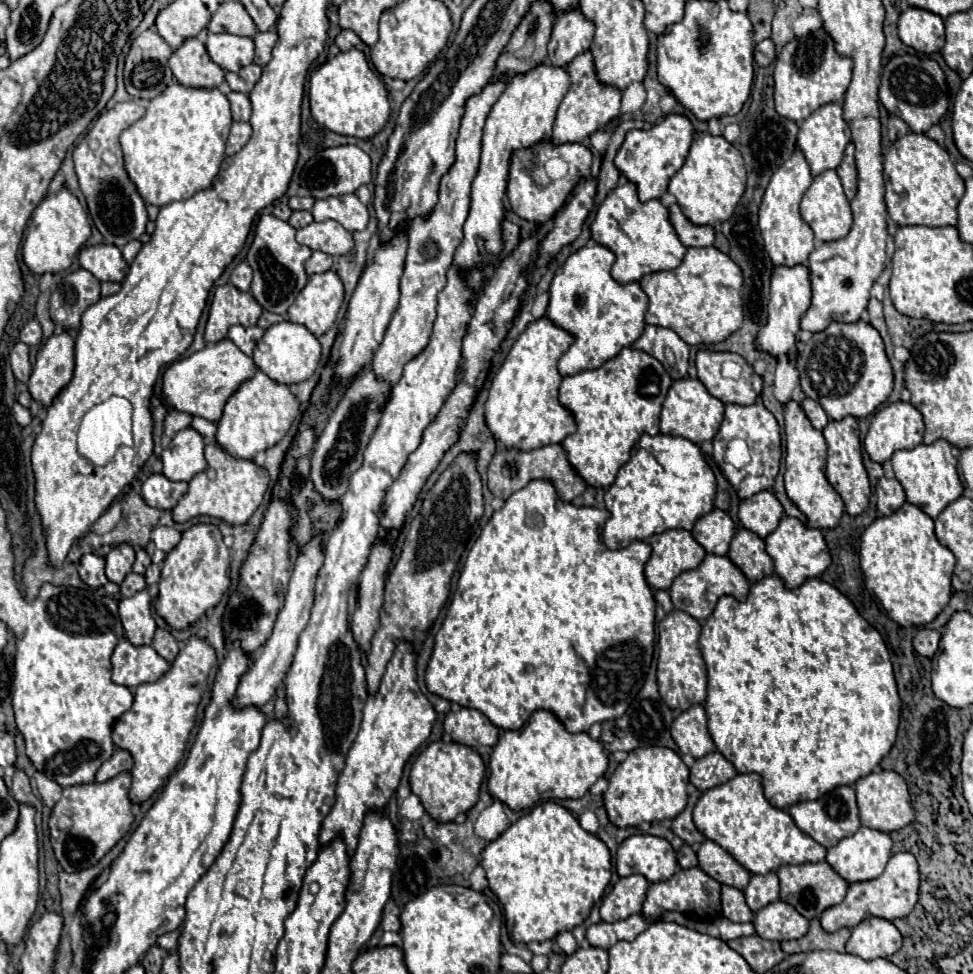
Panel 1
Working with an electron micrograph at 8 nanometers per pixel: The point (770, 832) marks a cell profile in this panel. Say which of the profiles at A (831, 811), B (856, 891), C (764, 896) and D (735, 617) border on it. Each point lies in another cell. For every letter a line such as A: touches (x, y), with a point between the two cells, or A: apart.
A: touches (805, 832)
B: apart
C: touches (765, 873)
D: touches (763, 789)

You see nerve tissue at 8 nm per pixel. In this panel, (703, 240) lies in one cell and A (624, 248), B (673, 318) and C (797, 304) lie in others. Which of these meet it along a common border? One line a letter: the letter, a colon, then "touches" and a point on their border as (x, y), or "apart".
A: touches (675, 229)
B: touches (699, 246)
C: apart

